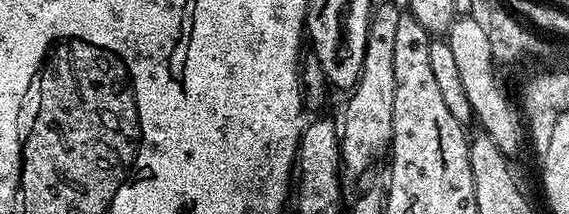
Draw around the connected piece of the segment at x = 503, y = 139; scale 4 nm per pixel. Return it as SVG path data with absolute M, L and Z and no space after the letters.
M455 18L446 32L446 41L454 53L454 61L458 64L458 74L462 76L462 87L466 89L466 97L470 97L470 105L475 122L481 123L483 134L488 135L498 149L509 157L515 157L520 146L526 143L526 123L521 112L508 100L506 92L500 88L496 80L497 68L494 66L488 29L481 27L470 18Z

